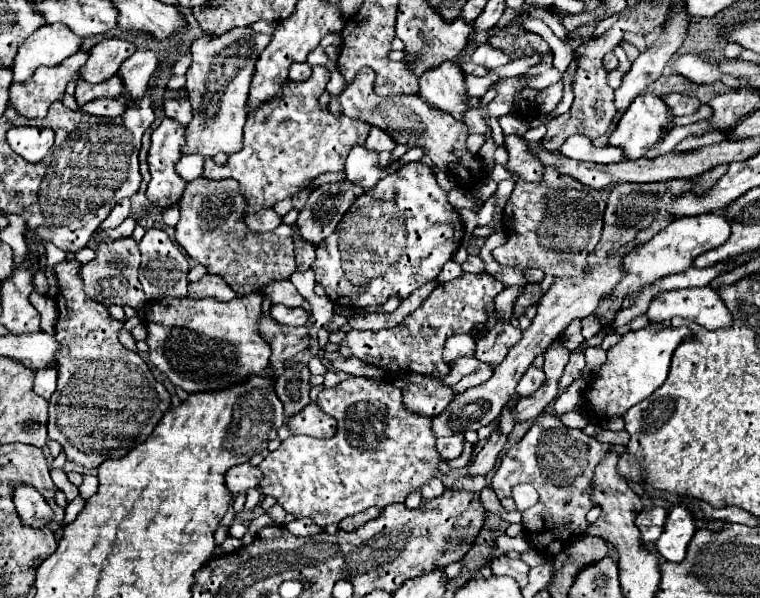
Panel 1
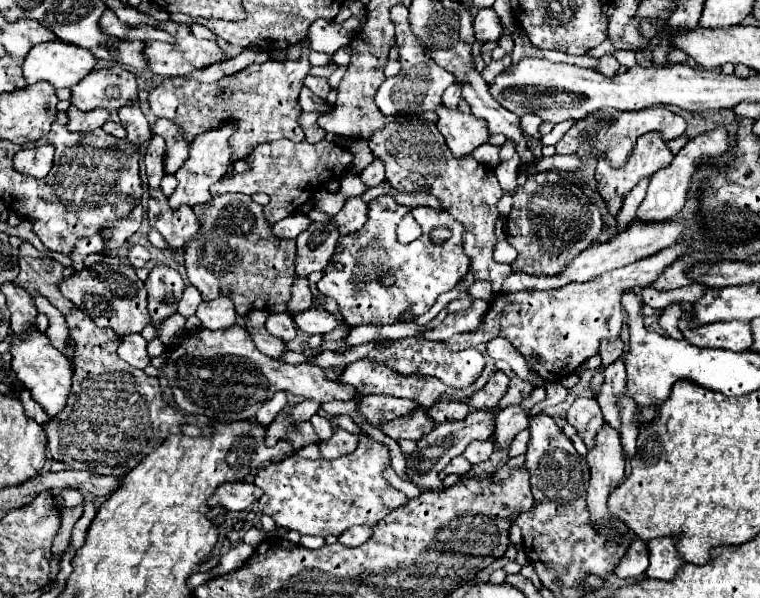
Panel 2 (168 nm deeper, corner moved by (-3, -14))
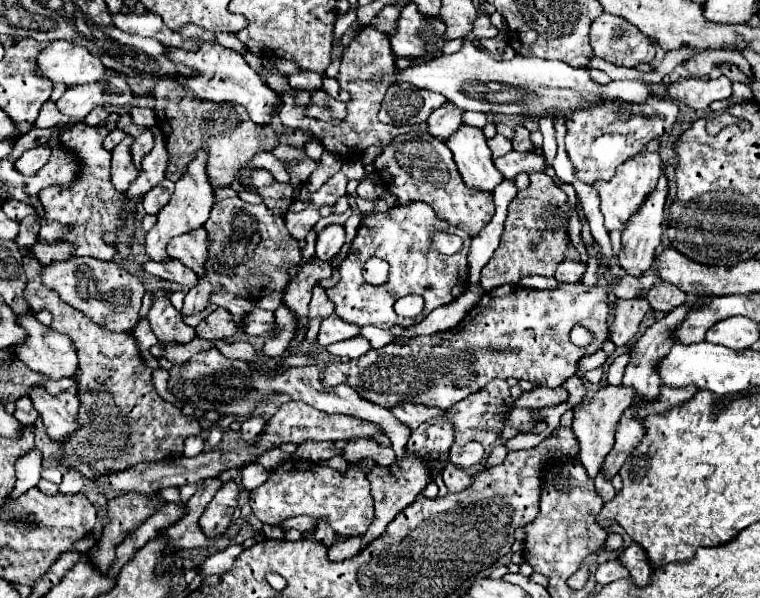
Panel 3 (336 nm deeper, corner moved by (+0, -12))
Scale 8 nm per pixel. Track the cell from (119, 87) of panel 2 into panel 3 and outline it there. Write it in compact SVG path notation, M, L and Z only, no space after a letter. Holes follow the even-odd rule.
M106 76L104 80L92 84L66 88L56 106L72 120L82 120L96 106L106 108L106 112L122 114L126 108L132 108L134 98L136 94L130 90L126 80L120 76Z

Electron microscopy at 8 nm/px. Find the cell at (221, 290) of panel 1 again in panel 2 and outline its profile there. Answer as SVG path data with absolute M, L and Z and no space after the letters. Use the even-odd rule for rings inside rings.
M223 296L217 298L213 302L201 302L197 316L203 324L203 328L207 330L221 330L221 328L229 328L235 324L235 310L233 310L233 300Z

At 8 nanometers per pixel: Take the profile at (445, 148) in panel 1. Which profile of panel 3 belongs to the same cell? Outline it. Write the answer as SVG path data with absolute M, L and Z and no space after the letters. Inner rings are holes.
M394 138L390 144L382 146L382 152L374 158L374 168L384 188L396 194L400 204L408 204L412 200L426 202L434 208L438 216L466 230L470 236L478 236L480 230L494 216L492 192L482 192L478 188L466 188L460 172L456 170L450 148L440 138L430 138L430 140Z

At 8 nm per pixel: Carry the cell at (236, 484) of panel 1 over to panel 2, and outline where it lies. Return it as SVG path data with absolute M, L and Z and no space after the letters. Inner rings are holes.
M229 482L229 484L221 484L219 486L219 490L209 500L209 506L221 506L225 510L241 512L241 510L249 508L251 504L255 504L261 494L263 492L255 484Z

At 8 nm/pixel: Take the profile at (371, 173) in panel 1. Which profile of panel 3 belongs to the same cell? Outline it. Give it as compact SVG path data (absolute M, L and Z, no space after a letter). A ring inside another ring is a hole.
M342 224L326 226L316 240L316 256L330 262L338 254L338 250L344 246L344 240L346 240L346 230Z

